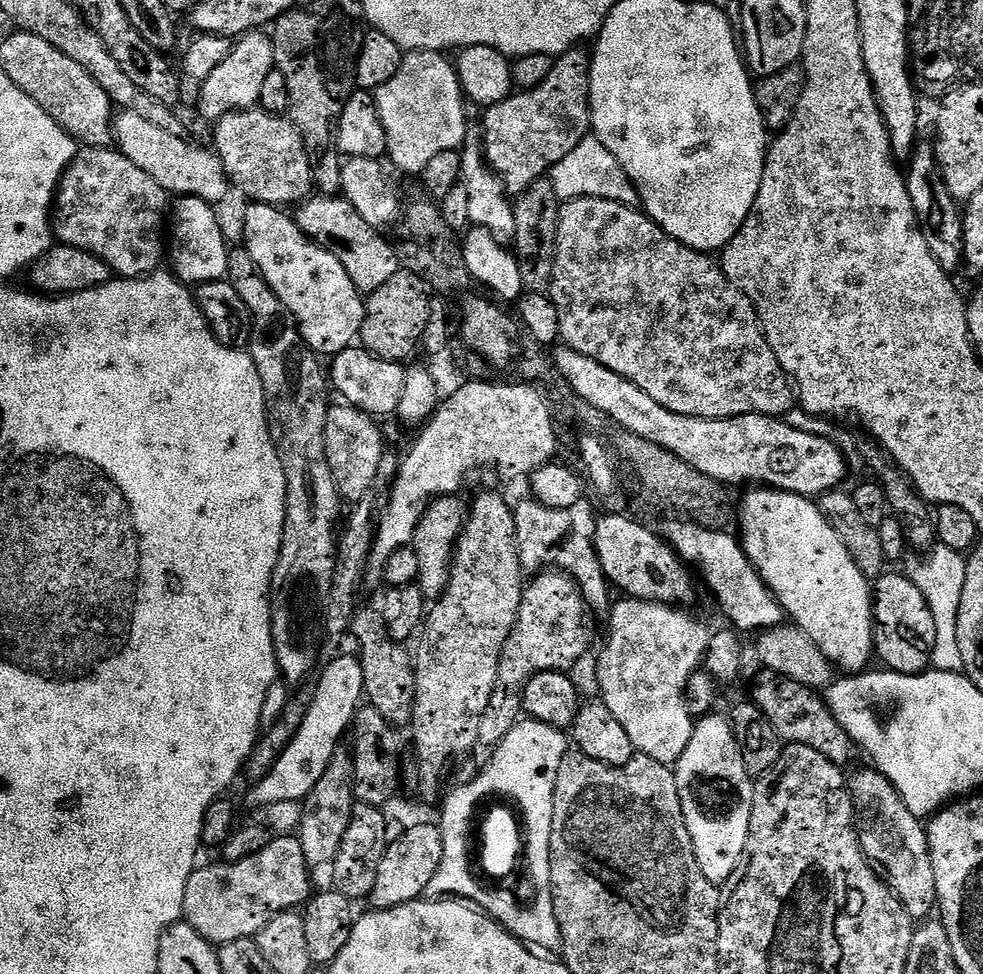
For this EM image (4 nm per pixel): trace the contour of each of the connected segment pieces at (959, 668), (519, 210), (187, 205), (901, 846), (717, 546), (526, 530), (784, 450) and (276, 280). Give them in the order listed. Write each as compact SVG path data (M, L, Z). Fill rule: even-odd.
M937 543L931 550L919 557L920 561L907 569L906 575L912 579L914 586L922 590L930 614L934 614L934 654L932 668L938 672L963 673L962 650L958 646L958 606L962 606L962 586L966 586L965 553L950 550L946 545Z
M551 179L535 180L527 192L519 193L512 205L514 214L514 255L520 267L520 277L529 292L547 293L552 286L552 257L558 230L561 201L554 194Z
M181 196L170 208L170 260L171 271L185 286L199 286L222 280L228 274L230 245L224 241L217 209L197 196Z
M867 767L850 776L860 844L869 861L882 872L884 868L883 875L889 890L902 902L913 921L923 922L938 908L938 886L934 882L927 827L922 823L921 817L910 814L896 787L882 773L877 772L875 767Z
M668 518L662 535L676 555L685 565L700 571L706 587L712 591L718 607L724 611L729 625L741 634L759 634L766 628L776 628L785 623L786 613L776 600L775 594L760 577L760 572L750 562L744 552L744 545L731 531L716 532L713 528L703 528L695 522L685 522L680 518ZM684 523L684 524L683 524ZM732 535L732 536L731 536ZM693 564L693 565L692 565Z
M525 498L519 505L515 505L512 517L516 531L516 545L520 566L528 574L539 574L545 570L559 570L568 573L580 587L584 596L584 603L601 614L610 608L610 585L606 574L602 570L602 562L598 558L594 547L594 540L588 536L568 536L572 532L571 511L554 510L550 506L542 506L538 501Z
M567 346L556 350L556 368L573 387L574 394L590 402L595 409L610 414L614 422L630 430L630 434L638 434L638 438L646 438L646 442L654 442L662 450L670 450L670 454L682 458L682 462L694 470L725 486L767 486L799 496L819 498L843 485L840 483L848 472L848 464L839 446L824 436L815 436L804 428L784 424L788 422L783 419L757 412L729 420L674 414L674 410L658 406L646 390L638 390L634 382L626 382L622 374L614 374L614 370L602 366L602 362L594 362L594 358L586 358L586 354L578 354L578 350Z
M252 202L247 206L243 251L250 254L260 276L282 302L284 311L296 321L308 347L321 358L334 358L342 350L353 347L364 321L365 297L350 282L350 274L346 274L342 262L304 236L295 219L277 205Z

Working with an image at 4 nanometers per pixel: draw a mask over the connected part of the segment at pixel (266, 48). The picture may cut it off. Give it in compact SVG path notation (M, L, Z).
M264 30L244 33L229 47L226 58L218 62L214 74L199 85L201 114L209 122L215 122L231 112L245 112L247 108L257 107L266 74L273 72L275 66L271 35Z

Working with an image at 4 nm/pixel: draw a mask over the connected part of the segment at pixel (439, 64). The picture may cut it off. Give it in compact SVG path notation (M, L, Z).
M441 52L407 53L398 74L374 92L376 109L386 134L387 157L408 174L421 175L435 155L457 151L468 133L466 97L455 65L446 59Z

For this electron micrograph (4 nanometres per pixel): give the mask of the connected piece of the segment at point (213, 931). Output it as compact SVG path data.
M273 839L258 854L242 858L242 862L197 867L186 882L183 919L213 946L253 939L270 918L308 903L314 892L312 872L309 864L298 858L295 839Z

